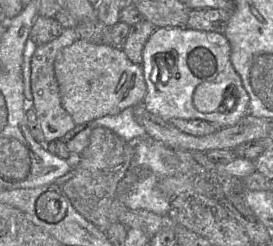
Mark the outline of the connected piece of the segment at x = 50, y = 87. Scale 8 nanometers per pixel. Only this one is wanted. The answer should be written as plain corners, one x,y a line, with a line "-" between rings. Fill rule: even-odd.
75,28
63,29
62,33
56,39
46,44
38,45
31,58
30,84
33,95
31,106
33,107
37,120
41,126
45,143
61,139
76,125
72,117
61,104
59,86
55,77
54,62
59,51
70,46
77,39

